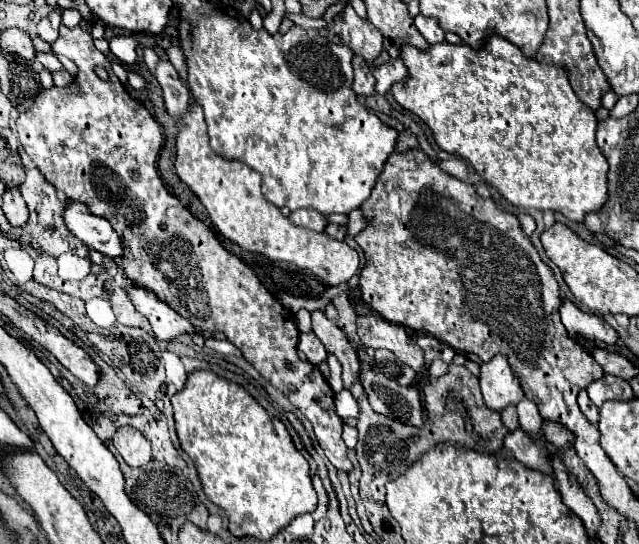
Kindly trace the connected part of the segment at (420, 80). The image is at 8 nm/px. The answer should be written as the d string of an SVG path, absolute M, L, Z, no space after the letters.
M493 35L489 39L485 39L485 45L481 49L473 49L469 45L451 45L451 43L439 43L439 45L431 45L427 51L421 51L413 45L401 45L399 49L399 57L403 61L403 65L407 67L407 77L399 83L393 85L393 97L395 101L415 113L421 121L425 121L425 125L433 131L433 137L435 137L435 143L451 153L451 155L457 155L461 159L467 159L475 173L491 187L495 187L511 205L517 205L517 207L523 207L523 209L539 209L539 211L559 211L563 213L569 221L583 221L587 213L591 211L597 211L605 205L607 201L607 161L603 157L603 153L599 151L597 143L595 143L595 131L597 131L597 119L595 119L595 113L583 105L577 95L573 93L569 81L567 81L567 73L557 67L557 65L547 65L547 63L539 63L535 59L529 59L521 53L521 49L517 49L515 45L511 45L509 41Z

